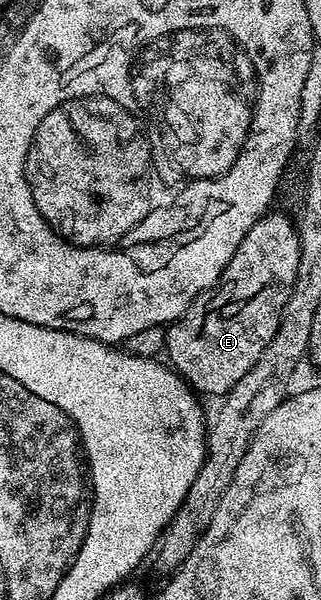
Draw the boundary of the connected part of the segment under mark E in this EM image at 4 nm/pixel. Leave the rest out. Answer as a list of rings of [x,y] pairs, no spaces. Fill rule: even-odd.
[[[273,216],[260,217],[253,224],[247,235],[243,235],[235,255],[231,255],[211,292],[198,297],[176,323],[168,326],[164,350],[169,355],[168,364],[198,394],[228,393],[231,387],[235,387],[235,383],[239,383],[239,379],[243,379],[243,375],[247,375],[247,371],[251,371],[251,367],[255,367],[255,359],[259,359],[263,347],[275,339],[281,312],[295,287],[301,244],[297,238],[297,225],[285,217]]]

